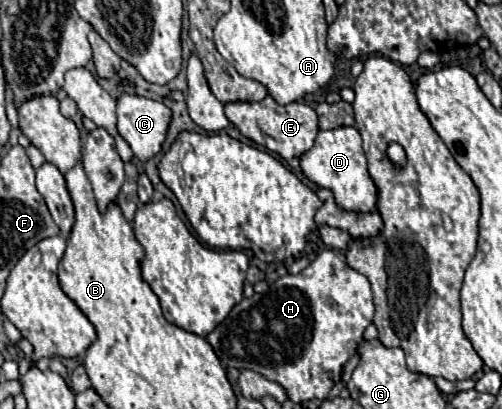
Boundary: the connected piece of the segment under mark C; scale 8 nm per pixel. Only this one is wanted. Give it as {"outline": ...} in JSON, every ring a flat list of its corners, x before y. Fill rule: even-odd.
{"outline":[[121,93,117,97,117,119,119,119,117,121,119,135,131,145,137,159,147,161,161,151,161,145,165,141,167,127,169,127,169,121,171,121,171,111,169,111,169,107,165,107,159,101,139,97,139,95,133,95,133,93]]}

